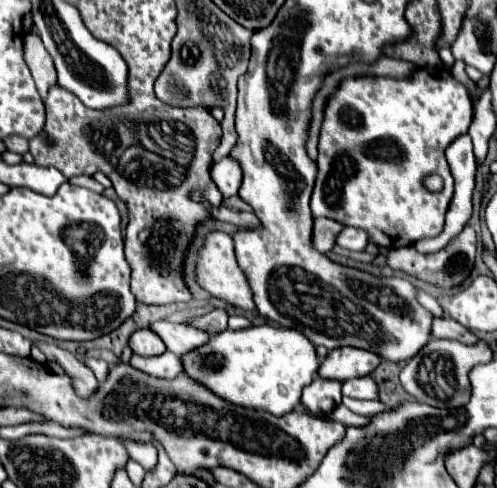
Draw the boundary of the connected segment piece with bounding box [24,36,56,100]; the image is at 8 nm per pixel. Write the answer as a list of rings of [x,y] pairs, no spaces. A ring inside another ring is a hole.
[[[38,36],[24,38],[24,60],[36,82],[36,90],[46,100],[46,90],[56,84],[56,70],[54,70],[50,54],[46,52]]]

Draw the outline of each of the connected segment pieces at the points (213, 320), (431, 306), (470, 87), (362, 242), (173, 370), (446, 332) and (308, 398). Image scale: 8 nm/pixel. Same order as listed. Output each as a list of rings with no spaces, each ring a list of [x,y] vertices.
[[[212,310],[206,316],[198,318],[194,324],[196,324],[196,328],[206,330],[208,334],[216,334],[216,332],[226,330],[226,326],[228,326],[228,314],[226,314],[226,310]]]
[[[416,290],[416,292],[418,292],[416,300],[418,300],[418,302],[422,302],[422,306],[424,306],[428,312],[432,312],[432,314],[442,314],[442,308],[438,306],[436,298],[432,298],[432,296],[430,296],[430,294],[426,294],[424,290]]]
[[[456,60],[453,64],[452,67],[452,75],[454,76],[454,78],[456,78],[456,80],[458,80],[458,82],[460,82],[461,84],[463,84],[469,94],[470,97],[473,98],[474,97],[474,90],[476,88],[476,84],[475,82],[472,82],[472,80],[470,80],[465,72],[465,64],[464,62],[460,61],[460,60]]]
[[[346,226],[342,230],[342,234],[338,236],[338,244],[342,248],[348,248],[348,250],[364,250],[370,244],[370,236],[368,236],[366,230]]]
[[[164,352],[160,356],[138,356],[132,354],[130,364],[146,374],[154,374],[156,378],[176,378],[184,368],[180,356],[172,352]]]
[[[434,316],[432,318],[432,330],[430,330],[432,338],[446,338],[446,340],[458,340],[462,344],[474,344],[480,338],[476,334],[470,334],[468,330],[464,330],[462,326],[458,326],[458,322],[454,322],[452,318],[446,316]]]
[[[314,378],[302,394],[302,404],[308,406],[312,412],[320,412],[320,402],[326,398],[332,398],[334,404],[340,404],[342,394],[340,394],[340,380],[328,380],[328,378]]]

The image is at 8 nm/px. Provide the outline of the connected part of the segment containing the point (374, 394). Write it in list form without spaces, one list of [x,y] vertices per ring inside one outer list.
[[[362,376],[346,380],[342,386],[342,394],[356,400],[378,400],[378,386],[372,380],[372,376]]]

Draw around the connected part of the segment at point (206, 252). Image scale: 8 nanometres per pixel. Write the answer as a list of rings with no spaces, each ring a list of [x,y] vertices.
[[[214,230],[214,232],[210,232],[204,238],[202,248],[198,250],[196,282],[198,282],[200,288],[204,288],[206,292],[210,292],[214,298],[220,298],[220,300],[224,300],[224,302],[228,302],[228,304],[232,304],[236,308],[242,308],[242,310],[254,310],[256,308],[256,304],[252,300],[252,290],[250,290],[248,278],[240,270],[240,266],[236,262],[236,256],[234,256],[232,236],[226,234],[226,232]]]

